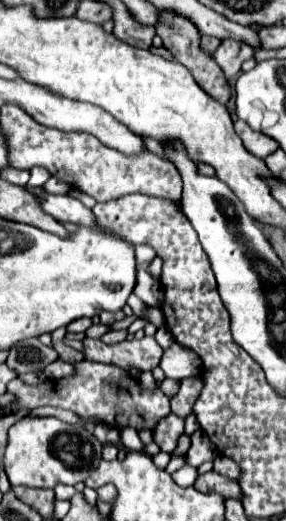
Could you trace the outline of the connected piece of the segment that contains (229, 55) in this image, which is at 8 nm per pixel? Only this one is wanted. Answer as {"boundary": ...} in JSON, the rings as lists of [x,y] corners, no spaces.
{"boundary":[[[224,40],[214,52],[214,60],[216,64],[220,64],[226,80],[232,80],[240,74],[242,62],[252,58],[252,54],[254,54],[254,48],[250,48],[248,44],[242,44],[236,40]]]}

